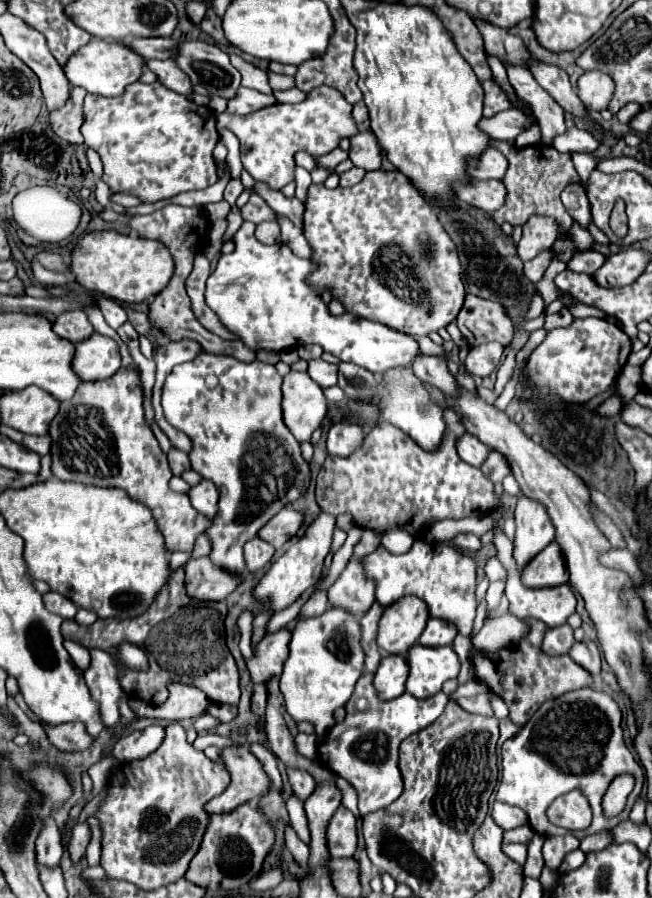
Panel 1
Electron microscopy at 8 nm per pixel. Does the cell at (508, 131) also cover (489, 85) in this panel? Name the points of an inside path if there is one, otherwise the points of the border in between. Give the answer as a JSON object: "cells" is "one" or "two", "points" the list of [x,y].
{"cells":"two","points":[[483,117],[490,117],[491,115],[499,114],[500,112],[503,112],[504,110],[509,110],[513,107]]}

